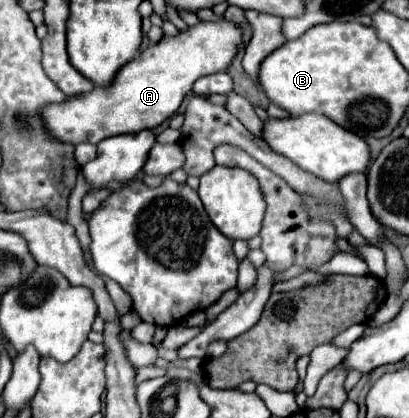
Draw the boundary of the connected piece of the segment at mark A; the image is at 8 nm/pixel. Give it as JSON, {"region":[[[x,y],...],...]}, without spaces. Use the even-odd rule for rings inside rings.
{"region":[[[222,18],[216,22],[200,20],[176,36],[162,36],[160,42],[148,46],[140,56],[120,68],[114,84],[108,88],[96,86],[84,96],[44,108],[42,118],[48,132],[70,144],[98,144],[110,136],[134,134],[162,124],[178,112],[182,100],[192,92],[198,78],[224,72],[232,64],[238,48],[244,44],[242,34],[240,24]]]}

